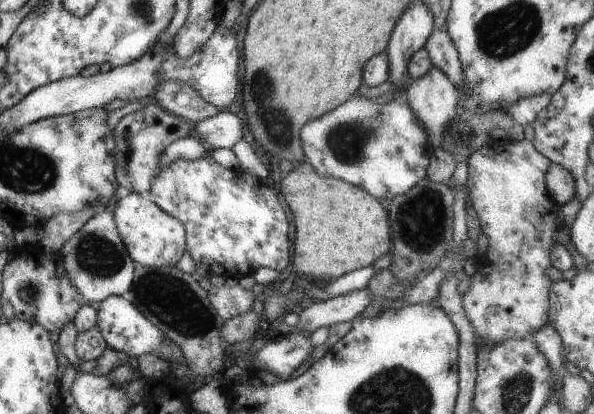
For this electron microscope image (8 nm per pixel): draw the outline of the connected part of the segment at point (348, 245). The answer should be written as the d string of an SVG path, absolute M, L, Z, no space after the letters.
M304 160L289 171L278 183L277 191L284 196L294 220L294 253L292 273L313 281L332 280L347 272L372 265L382 254L390 252L391 239L387 224L387 212L377 198L359 186L332 177L318 176L310 163Z

